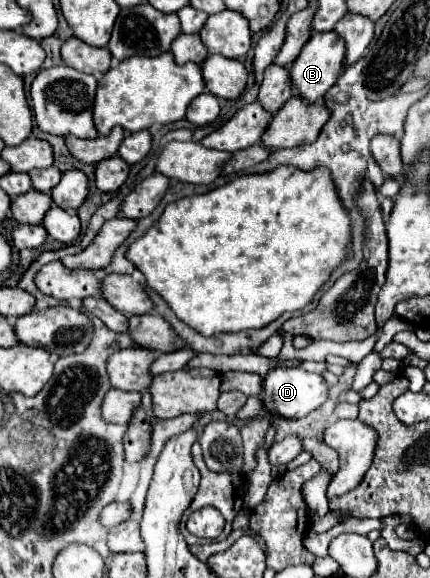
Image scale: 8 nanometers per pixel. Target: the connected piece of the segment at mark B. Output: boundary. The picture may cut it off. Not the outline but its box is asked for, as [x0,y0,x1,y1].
[290,33,344,103]

